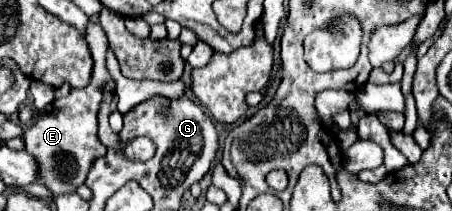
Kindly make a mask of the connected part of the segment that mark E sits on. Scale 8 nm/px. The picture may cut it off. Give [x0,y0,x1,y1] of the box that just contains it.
[23,22,111,194]

